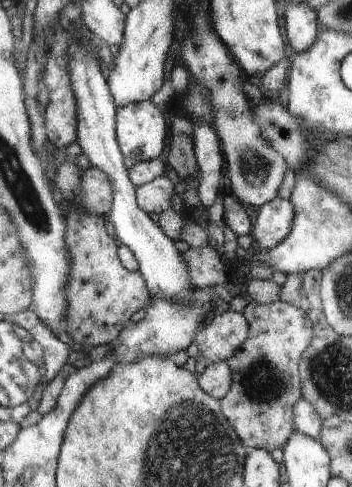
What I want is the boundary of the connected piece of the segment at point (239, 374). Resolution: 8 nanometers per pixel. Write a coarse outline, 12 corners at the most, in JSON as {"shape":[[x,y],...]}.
{"shape":[[248,300],[225,419],[246,448],[281,449],[303,398],[312,321]]}

